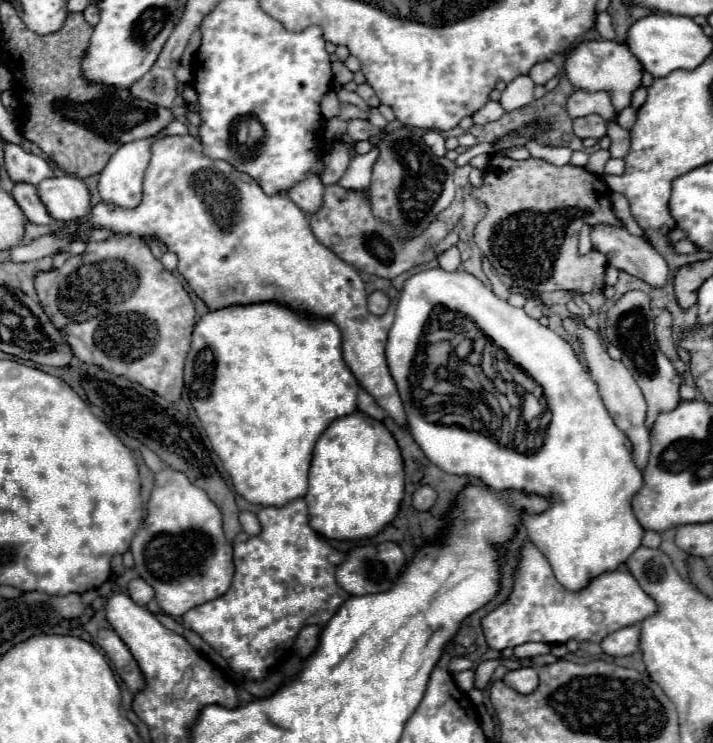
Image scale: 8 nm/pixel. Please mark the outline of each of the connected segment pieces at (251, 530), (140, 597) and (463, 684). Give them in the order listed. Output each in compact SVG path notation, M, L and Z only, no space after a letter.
M241 512L239 514L239 522L241 522L243 530L249 536L257 536L261 532L261 524L259 524L259 520L257 520L257 516L253 512Z
M143 578L131 580L129 586L127 586L127 592L133 598L133 602L137 602L139 606L147 606L153 600L153 596L155 596L155 590Z
M465 670L465 672L459 672L455 676L455 682L457 686L463 690L463 692L469 692L473 688L473 670Z

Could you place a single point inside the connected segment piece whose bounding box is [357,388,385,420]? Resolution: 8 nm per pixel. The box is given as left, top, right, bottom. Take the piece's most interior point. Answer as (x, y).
(366, 404)

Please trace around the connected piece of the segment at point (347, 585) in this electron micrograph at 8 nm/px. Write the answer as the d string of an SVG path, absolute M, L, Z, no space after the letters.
M383 542L381 550L377 546L357 546L353 548L345 560L337 566L337 584L349 592L351 596L365 596L365 594L375 594L375 592L383 592L389 590L391 584L397 580L399 572L405 566L405 554L403 550L395 544L395 542Z

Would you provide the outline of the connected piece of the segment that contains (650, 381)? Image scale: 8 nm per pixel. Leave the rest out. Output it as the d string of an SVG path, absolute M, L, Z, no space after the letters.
M631 290L623 294L615 306L607 312L607 342L617 344L619 350L623 352L621 362L627 366L629 372L633 372L635 382L639 384L645 402L647 402L647 428L651 430L659 412L671 412L671 408L677 408L681 402L679 396L679 386L681 386L681 376L675 372L673 364L669 362L667 356L659 350L653 334L653 312L651 312L651 300L645 292L641 290Z

